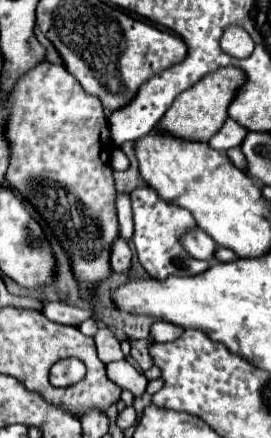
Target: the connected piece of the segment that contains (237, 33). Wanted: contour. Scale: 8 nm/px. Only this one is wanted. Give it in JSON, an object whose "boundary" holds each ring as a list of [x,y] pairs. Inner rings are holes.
{"boundary":[[[228,27],[220,39],[220,47],[226,55],[246,59],[254,51],[254,41],[242,27]]]}

